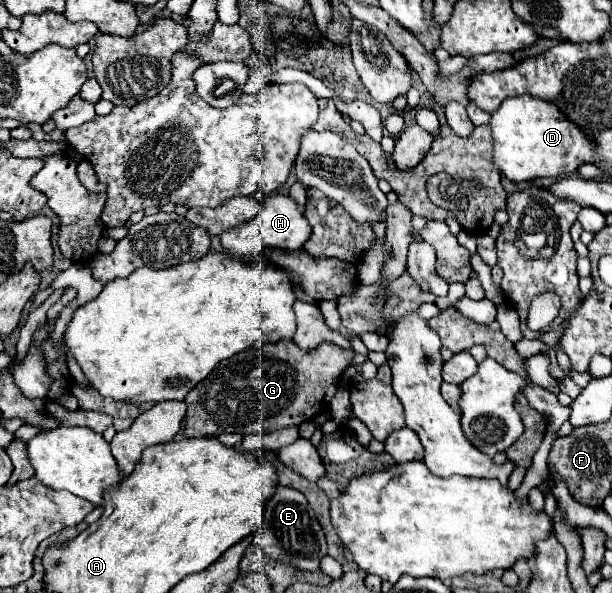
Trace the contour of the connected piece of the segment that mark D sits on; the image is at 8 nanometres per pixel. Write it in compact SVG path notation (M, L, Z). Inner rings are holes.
M533 96L507 98L501 108L491 114L493 164L511 182L533 178L557 178L577 170L579 164L591 162L591 144L583 140L583 132L575 128L553 104Z

